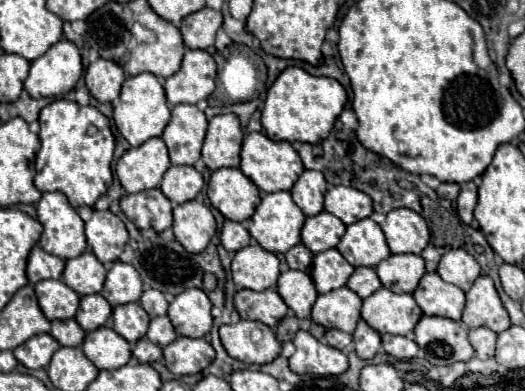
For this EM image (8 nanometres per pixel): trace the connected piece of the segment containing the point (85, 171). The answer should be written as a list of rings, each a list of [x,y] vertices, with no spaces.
[[[58,99],[50,105],[46,105],[40,111],[40,149],[36,153],[36,177],[34,185],[38,191],[60,191],[68,197],[70,205],[74,209],[88,205],[92,207],[100,195],[106,193],[106,189],[112,183],[112,157],[114,157],[114,135],[110,131],[108,119],[96,109],[96,107],[82,107],[76,101]]]

